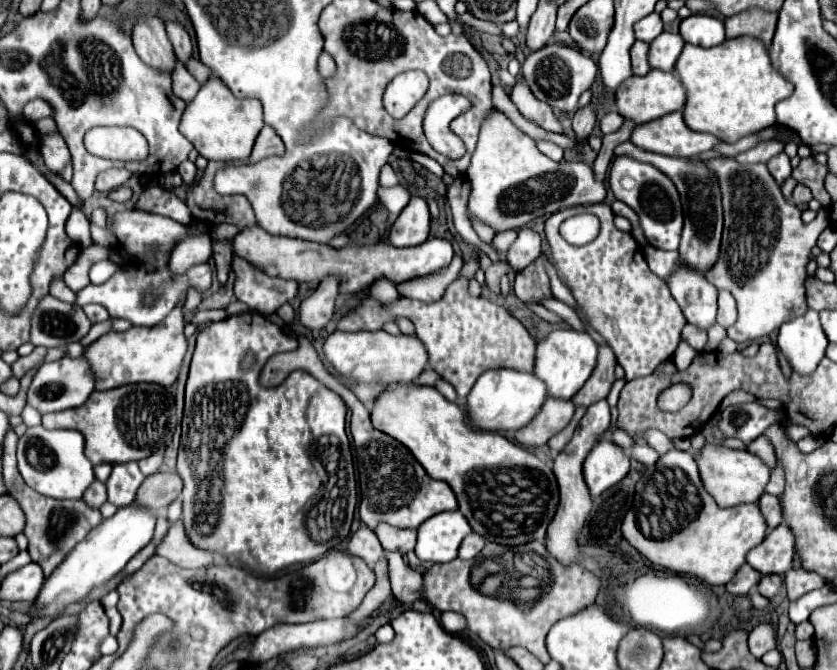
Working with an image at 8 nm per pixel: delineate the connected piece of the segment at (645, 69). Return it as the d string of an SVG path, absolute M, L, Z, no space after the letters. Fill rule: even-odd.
M635 41L633 49L631 49L631 65L633 65L633 73L635 75L645 75L651 71L651 65L647 61L647 53L649 53L649 45L643 41Z

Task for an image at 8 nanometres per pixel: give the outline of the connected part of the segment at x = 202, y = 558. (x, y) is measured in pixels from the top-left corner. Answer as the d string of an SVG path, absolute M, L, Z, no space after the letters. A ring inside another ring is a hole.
M181 521L171 525L169 533L159 545L159 555L185 569L207 569L209 565L215 565L215 555L211 551L201 551L189 543Z

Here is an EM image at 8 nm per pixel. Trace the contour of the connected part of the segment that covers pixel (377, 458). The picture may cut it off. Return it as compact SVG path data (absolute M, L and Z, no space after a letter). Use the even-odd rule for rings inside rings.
M349 397L347 405L351 407L349 429L359 467L359 517L363 523L367 523L371 529L375 529L381 521L395 527L417 527L417 523L423 523L441 511L457 509L457 499L451 487L445 481L431 479L405 445L375 429L371 423L371 411L359 399Z

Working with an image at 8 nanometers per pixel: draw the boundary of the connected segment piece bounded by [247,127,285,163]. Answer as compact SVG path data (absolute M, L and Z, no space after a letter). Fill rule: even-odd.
M263 127L257 141L255 141L255 147L253 147L253 153L251 157L247 159L247 163L257 163L265 157L271 157L271 155L283 155L285 153L285 145L281 141L281 137L271 129L271 127Z

